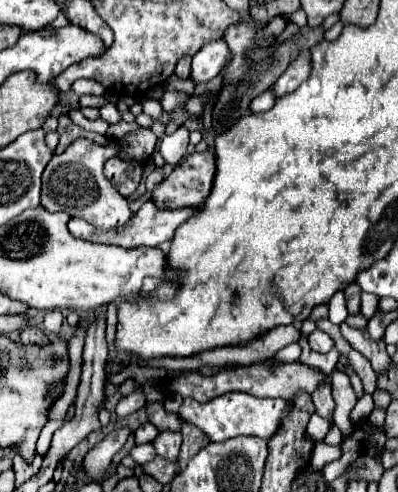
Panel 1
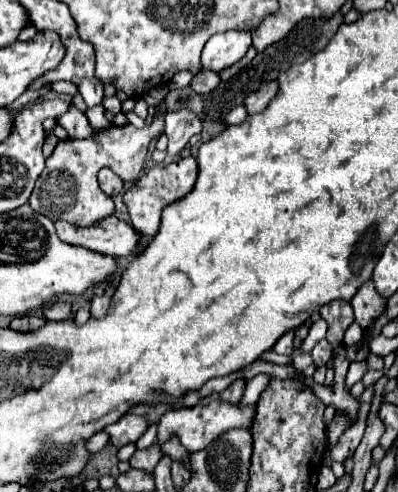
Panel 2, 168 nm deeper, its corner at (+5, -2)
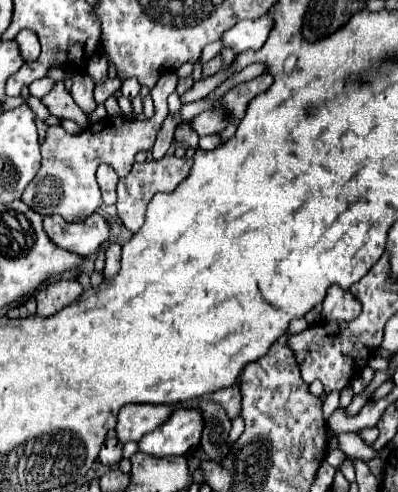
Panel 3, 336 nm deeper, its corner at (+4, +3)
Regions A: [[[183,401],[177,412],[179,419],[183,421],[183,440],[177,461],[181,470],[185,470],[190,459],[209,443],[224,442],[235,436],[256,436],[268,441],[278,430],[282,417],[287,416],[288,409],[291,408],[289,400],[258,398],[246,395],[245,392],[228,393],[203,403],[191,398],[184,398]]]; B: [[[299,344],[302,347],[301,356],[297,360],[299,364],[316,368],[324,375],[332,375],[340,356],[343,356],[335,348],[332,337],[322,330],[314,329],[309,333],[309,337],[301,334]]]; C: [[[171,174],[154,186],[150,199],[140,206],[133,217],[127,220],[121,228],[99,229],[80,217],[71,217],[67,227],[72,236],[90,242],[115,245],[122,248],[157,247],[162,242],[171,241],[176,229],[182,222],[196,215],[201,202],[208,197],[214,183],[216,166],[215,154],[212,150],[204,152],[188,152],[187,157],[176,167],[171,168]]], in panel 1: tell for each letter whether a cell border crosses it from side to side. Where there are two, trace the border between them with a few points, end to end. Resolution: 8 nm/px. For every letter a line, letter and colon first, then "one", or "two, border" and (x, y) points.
A: two, border (183, 423), (189, 422), (198, 428), (209, 442)
B: two, border (309, 337), (308, 344), (316, 352), (326, 353), (334, 347)
C: two, border (150, 198), (158, 207), (197, 208)

